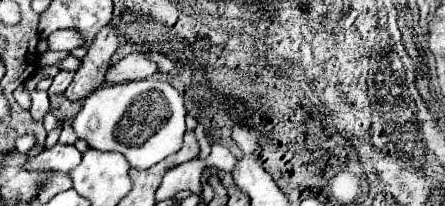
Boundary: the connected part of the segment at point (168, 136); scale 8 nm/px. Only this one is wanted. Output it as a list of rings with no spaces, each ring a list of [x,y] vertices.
[[[138,80],[126,84],[104,84],[96,88],[84,102],[84,108],[74,118],[74,130],[78,138],[84,138],[88,146],[102,150],[102,152],[120,152],[132,168],[152,168],[154,164],[162,162],[170,154],[182,148],[182,136],[186,132],[184,126],[186,108],[184,100],[174,86],[160,80]]]

